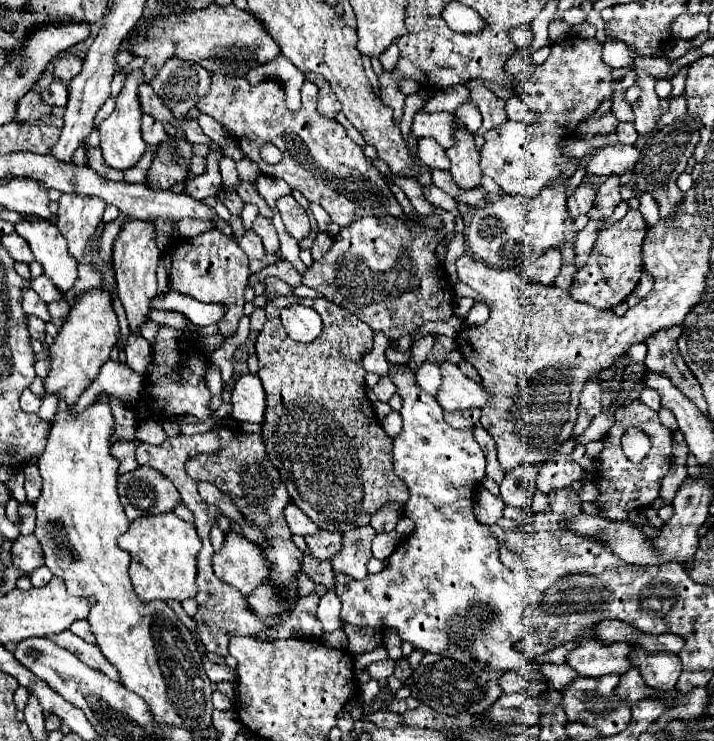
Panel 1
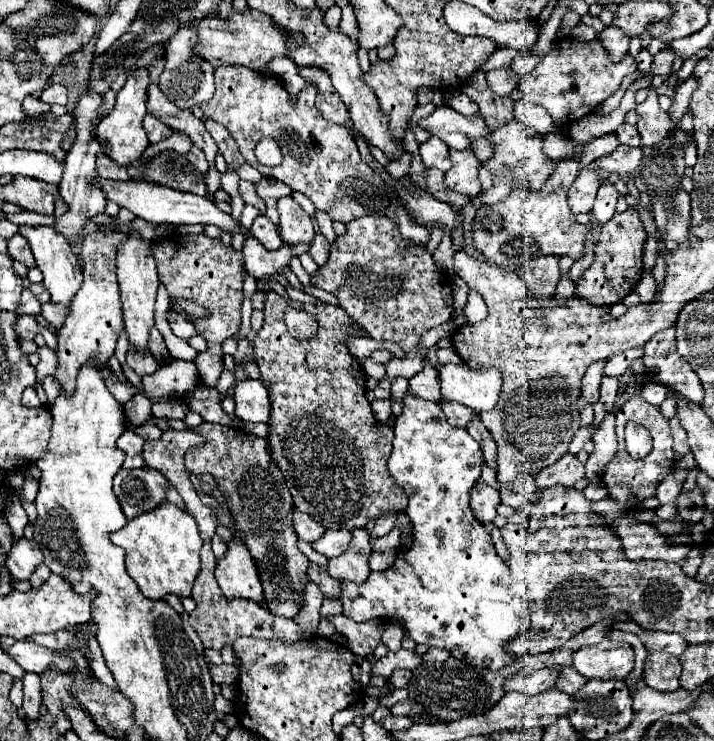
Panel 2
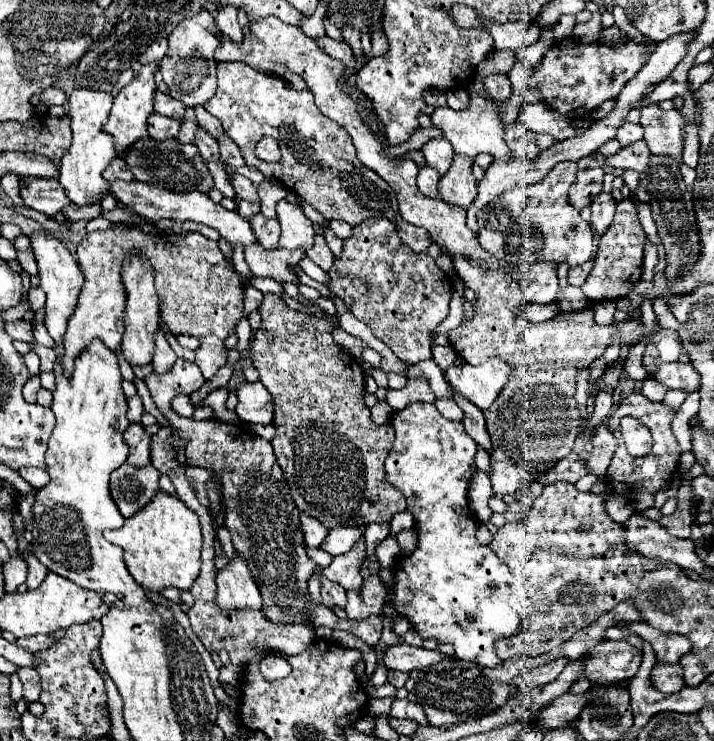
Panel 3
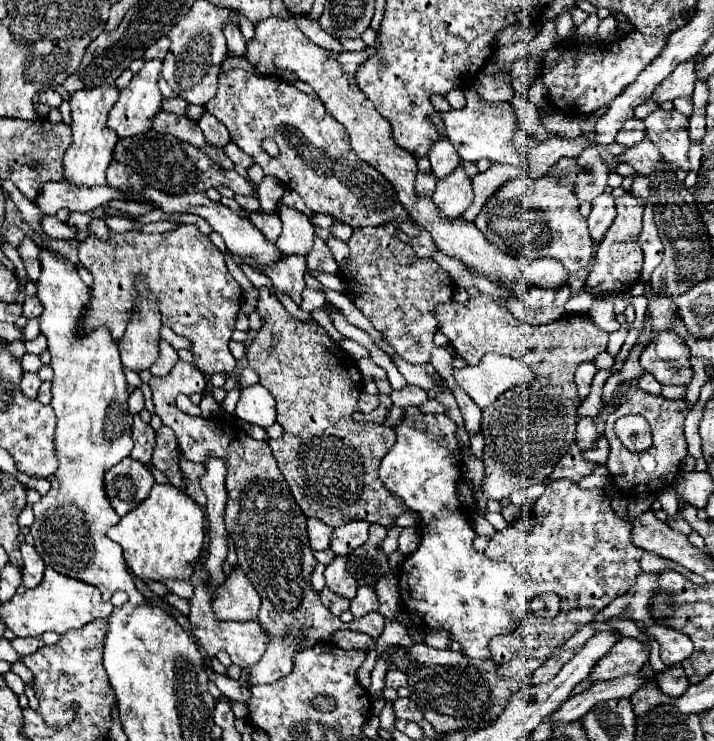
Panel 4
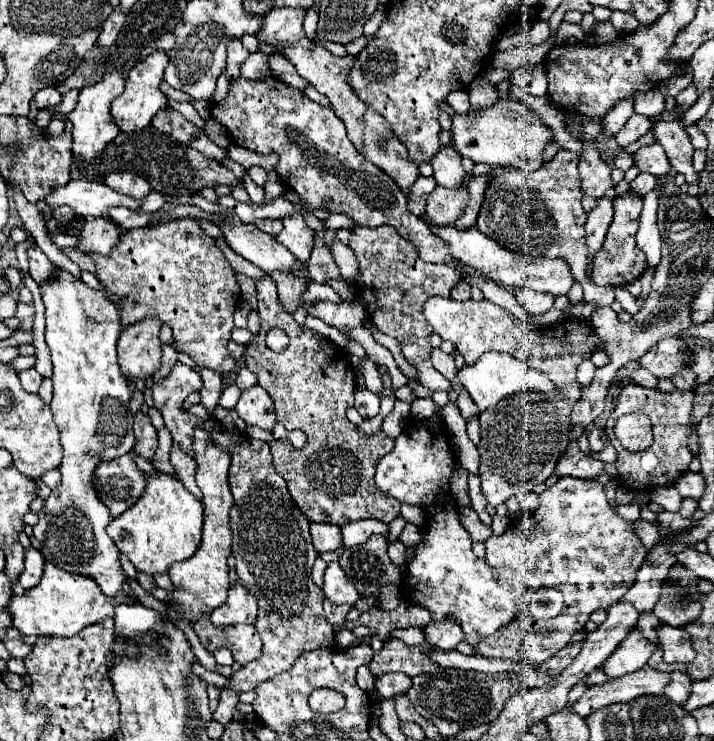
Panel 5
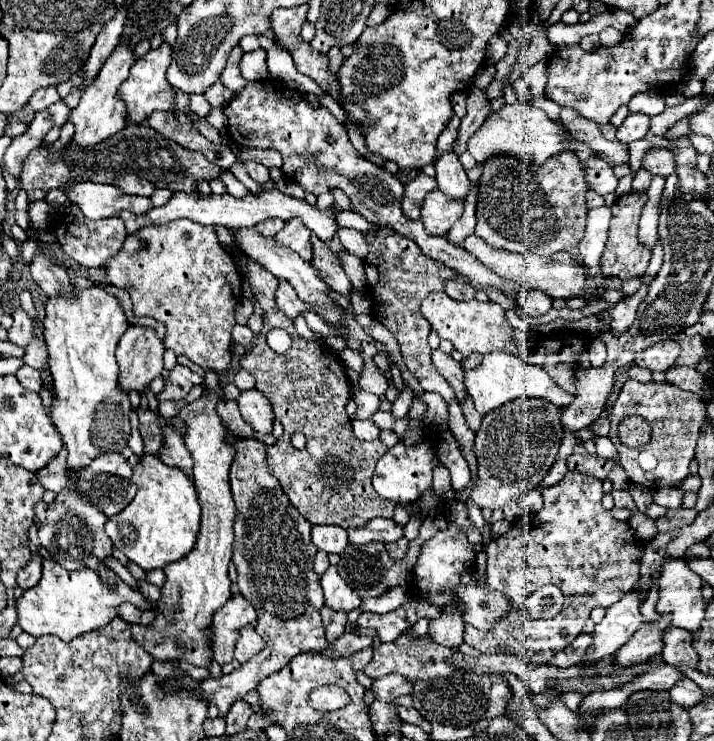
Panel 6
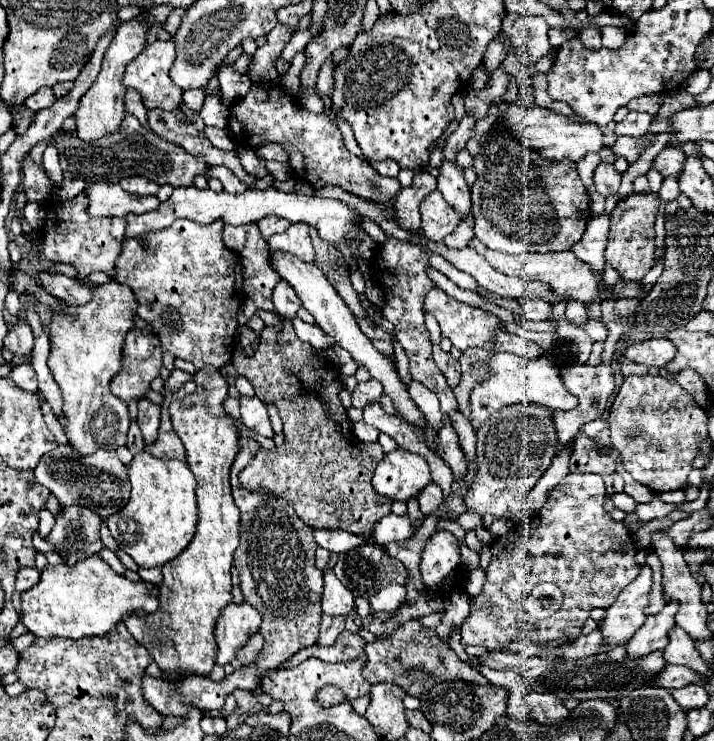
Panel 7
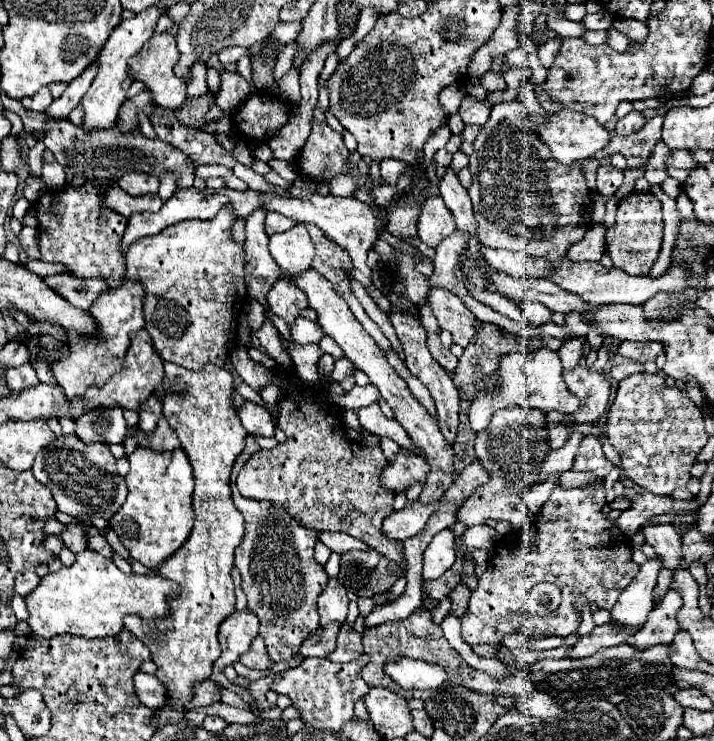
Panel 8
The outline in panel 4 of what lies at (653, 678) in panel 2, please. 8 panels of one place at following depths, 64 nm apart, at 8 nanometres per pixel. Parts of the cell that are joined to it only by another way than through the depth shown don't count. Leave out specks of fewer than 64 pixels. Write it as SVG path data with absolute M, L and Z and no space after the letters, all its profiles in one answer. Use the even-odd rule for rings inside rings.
M672 666L668 670L656 672L654 678L656 678L658 688L668 696L682 696L686 692L686 688L690 686L688 678L684 676L684 668L682 666Z

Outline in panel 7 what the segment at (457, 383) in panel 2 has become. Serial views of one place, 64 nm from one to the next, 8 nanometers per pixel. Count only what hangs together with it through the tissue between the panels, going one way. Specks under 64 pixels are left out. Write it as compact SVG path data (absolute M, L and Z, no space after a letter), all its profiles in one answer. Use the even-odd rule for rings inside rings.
M498 352L488 360L490 376L478 382L472 388L472 426L478 428L488 420L488 416L504 406L518 404L518 402L538 402L554 410L570 410L578 404L578 398L570 394L558 374L558 368L550 362L550 358L540 356L536 360L526 360L518 354L508 354L508 352Z

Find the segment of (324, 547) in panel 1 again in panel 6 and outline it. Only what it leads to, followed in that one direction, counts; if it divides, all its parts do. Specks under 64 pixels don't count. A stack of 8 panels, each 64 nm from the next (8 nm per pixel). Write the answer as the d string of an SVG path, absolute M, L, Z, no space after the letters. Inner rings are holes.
M368 520L368 524L358 528L348 528L348 542L350 544L368 544L372 540L380 542L396 542L402 538L404 526L394 524L394 520Z

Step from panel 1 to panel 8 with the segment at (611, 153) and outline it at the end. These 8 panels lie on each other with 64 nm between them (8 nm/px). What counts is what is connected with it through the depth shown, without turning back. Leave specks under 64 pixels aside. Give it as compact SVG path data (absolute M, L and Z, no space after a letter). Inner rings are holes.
M670 150L664 164L666 164L668 176L684 182L688 178L688 172L692 172L692 166L696 162L692 160L692 154L688 150Z

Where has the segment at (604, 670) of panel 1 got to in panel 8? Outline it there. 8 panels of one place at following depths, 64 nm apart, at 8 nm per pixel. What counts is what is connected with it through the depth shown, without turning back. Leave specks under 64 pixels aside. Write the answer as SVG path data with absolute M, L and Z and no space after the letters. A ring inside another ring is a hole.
M668 592L658 608L648 614L646 624L628 638L628 644L636 650L646 650L656 644L670 644L674 634L678 632L676 614L682 608L680 594Z

